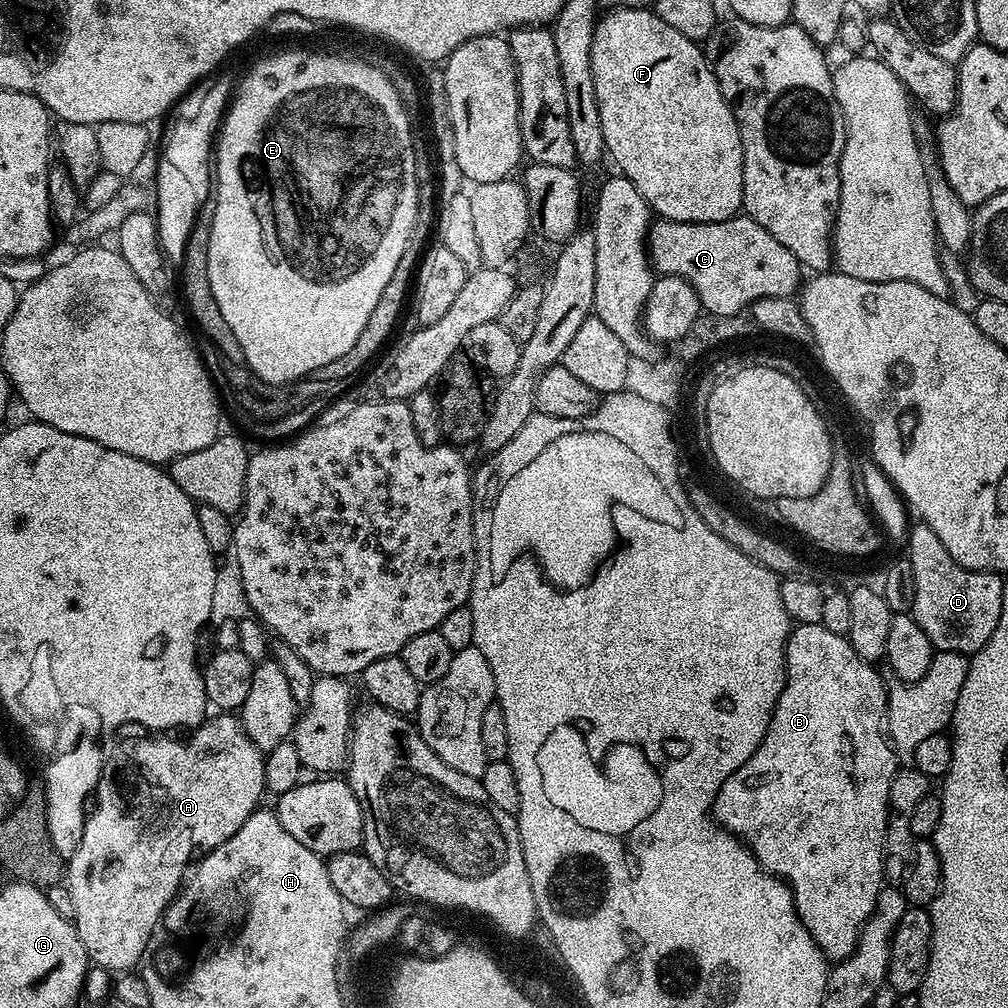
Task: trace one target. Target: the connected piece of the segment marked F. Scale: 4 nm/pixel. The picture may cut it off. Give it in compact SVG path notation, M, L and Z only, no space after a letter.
M614 8L605 11L599 17L596 25L596 33L592 39L592 69L594 70L594 90L598 94L598 114L602 114L602 134L604 135L604 147L607 155L617 164L619 171L642 194L642 198L648 204L649 209L657 217L665 220L677 220L683 224L709 224L710 222L722 222L737 215L744 207L744 151L742 150L742 138L738 130L738 122L734 118L732 108L724 100L719 82L716 81L716 73L713 65L708 64L706 57L700 53L701 45L695 40L678 34L662 18L658 18L655 11L643 8Z

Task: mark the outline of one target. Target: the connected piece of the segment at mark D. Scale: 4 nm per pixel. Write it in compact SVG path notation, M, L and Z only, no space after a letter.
M923 522L909 527L906 558L914 570L914 606L910 615L926 630L933 649L942 652L975 654L990 642L994 626L1002 614L1002 594L1006 591L1005 577L999 572L979 572L962 567L942 546L938 534Z

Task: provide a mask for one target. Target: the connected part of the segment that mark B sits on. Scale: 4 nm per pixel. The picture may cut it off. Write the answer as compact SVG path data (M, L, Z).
M821 623L795 625L788 634L788 648L784 651L784 659L786 661L784 689L776 703L770 726L758 750L754 750L754 754L750 754L750 758L746 758L746 762L738 766L738 770L734 770L730 778L726 778L726 782L722 782L712 803L711 815L721 828L731 832L737 840L743 840L748 845L762 868L771 872L773 876L779 876L791 888L796 912L806 926L806 930L829 961L839 962L845 960L856 948L864 923L870 918L878 894L886 884L884 835L888 833L888 795L890 782L896 777L898 771L896 754L892 750L884 729L888 710L888 690L886 680L875 672L876 668L854 652L847 635L826 630Z

